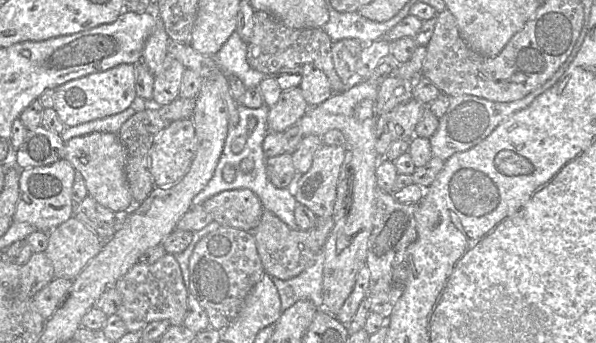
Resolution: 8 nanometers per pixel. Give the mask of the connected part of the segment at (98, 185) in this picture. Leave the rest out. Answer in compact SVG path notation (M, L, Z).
M93 132L65 142L64 157L81 173L88 195L113 212L129 212L134 199L125 172L125 149L117 134Z

